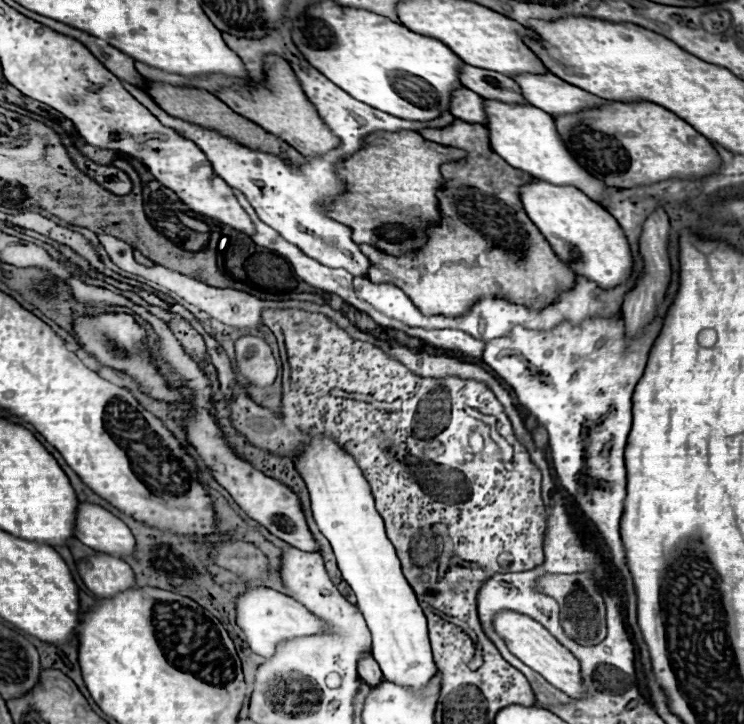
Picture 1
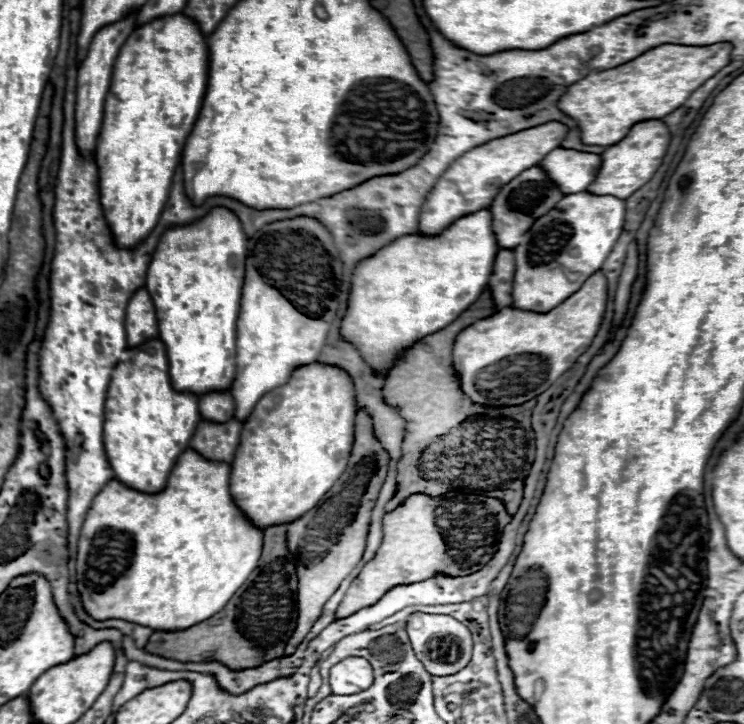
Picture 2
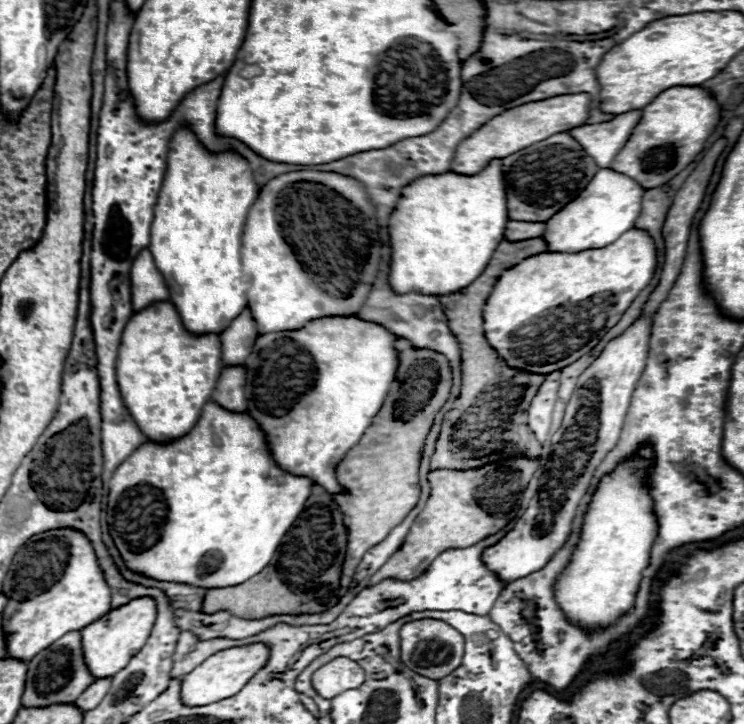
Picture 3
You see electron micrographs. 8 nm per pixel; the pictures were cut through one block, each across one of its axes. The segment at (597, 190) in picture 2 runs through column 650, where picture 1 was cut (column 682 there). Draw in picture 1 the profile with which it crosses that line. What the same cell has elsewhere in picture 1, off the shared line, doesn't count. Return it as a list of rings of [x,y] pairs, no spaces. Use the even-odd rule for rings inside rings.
[[[608,100],[604,108],[580,116],[554,116],[554,124],[576,162],[606,186],[634,188],[668,178],[700,178],[720,166],[718,152],[704,136],[676,114],[646,100],[636,104]]]

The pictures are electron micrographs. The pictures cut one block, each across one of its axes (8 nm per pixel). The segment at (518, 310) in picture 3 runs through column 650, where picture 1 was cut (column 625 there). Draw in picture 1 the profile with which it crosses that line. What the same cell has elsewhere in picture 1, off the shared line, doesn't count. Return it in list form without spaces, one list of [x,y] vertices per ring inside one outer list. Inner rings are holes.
[[[532,176],[528,184],[520,186],[520,200],[522,200],[524,210],[530,216],[530,220],[538,226],[538,230],[550,242],[552,250],[576,274],[586,276],[588,280],[596,282],[600,288],[614,288],[616,284],[620,284],[626,278],[630,278],[630,274],[632,274],[632,254],[630,254],[630,246],[626,242],[626,236],[624,236],[622,228],[612,218],[612,214],[608,214],[594,200],[588,200],[588,196],[584,196],[578,188],[572,188],[572,186],[554,186],[554,184],[548,184],[544,180],[534,180],[534,176]]]

